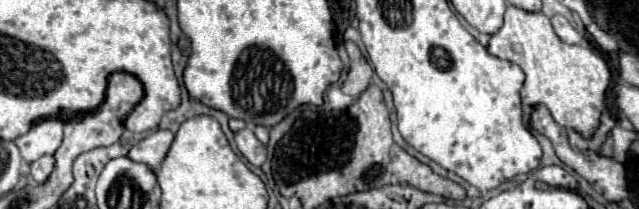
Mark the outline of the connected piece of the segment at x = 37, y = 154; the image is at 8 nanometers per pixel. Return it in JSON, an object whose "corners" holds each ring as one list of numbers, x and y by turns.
{"corners":[[46,118,36,122,24,136,16,138,16,146,26,162,34,162,46,154,54,154,63,140,64,122,58,118]]}

